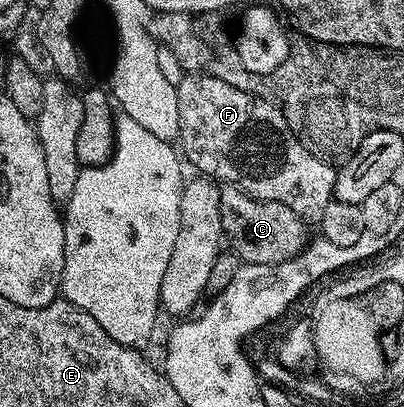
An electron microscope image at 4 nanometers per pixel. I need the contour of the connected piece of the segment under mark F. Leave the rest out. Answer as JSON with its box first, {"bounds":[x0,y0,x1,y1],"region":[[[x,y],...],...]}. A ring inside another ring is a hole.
{"bounds":[176,73,335,223],"region":[[[186,73],[182,78],[177,78],[176,103],[180,107],[177,140],[182,141],[181,156],[187,162],[190,160],[199,174],[218,183],[237,185],[261,201],[284,203],[284,207],[292,207],[292,211],[296,211],[296,215],[307,223],[321,222],[328,203],[334,200],[335,166],[316,159],[316,155],[300,144],[298,136],[290,130],[273,101],[240,91],[228,83],[225,76],[210,76],[206,73]]]}

